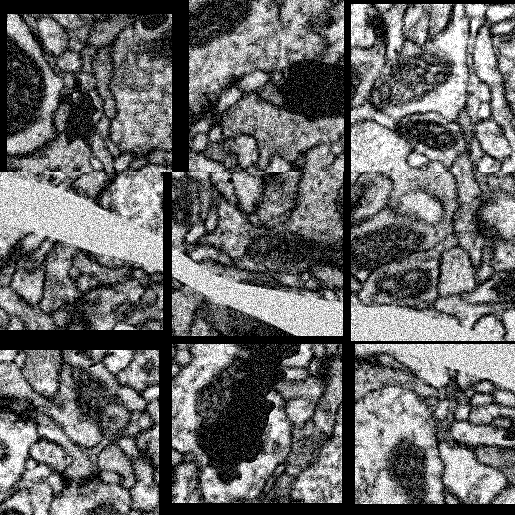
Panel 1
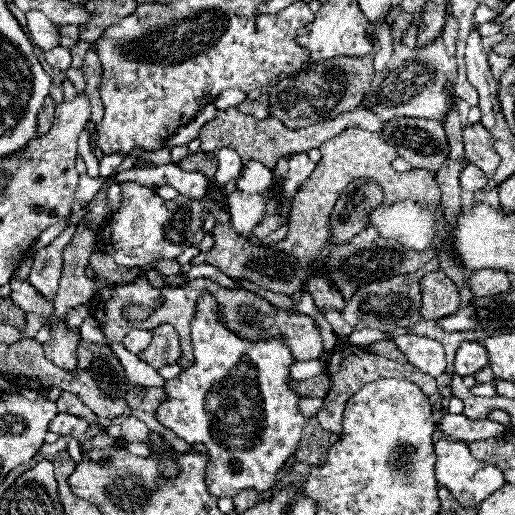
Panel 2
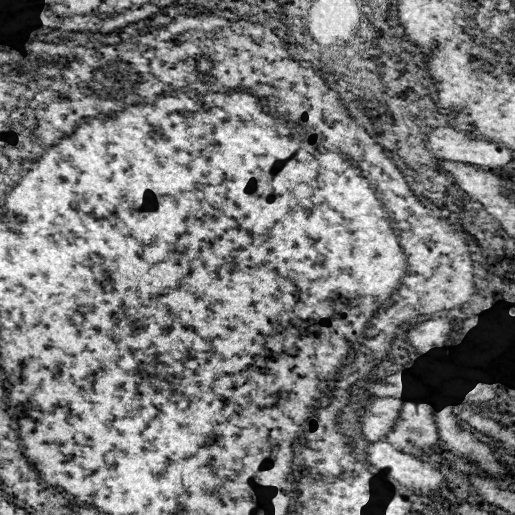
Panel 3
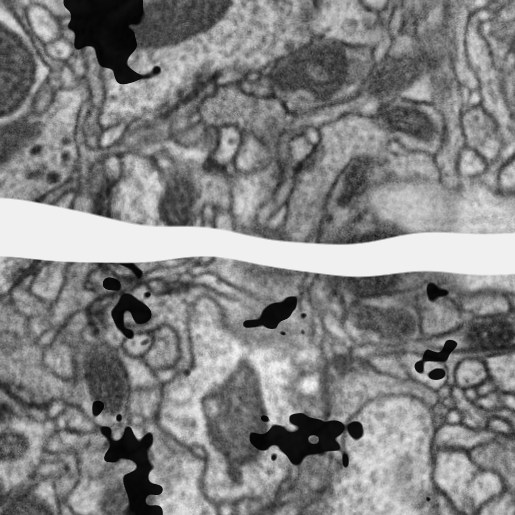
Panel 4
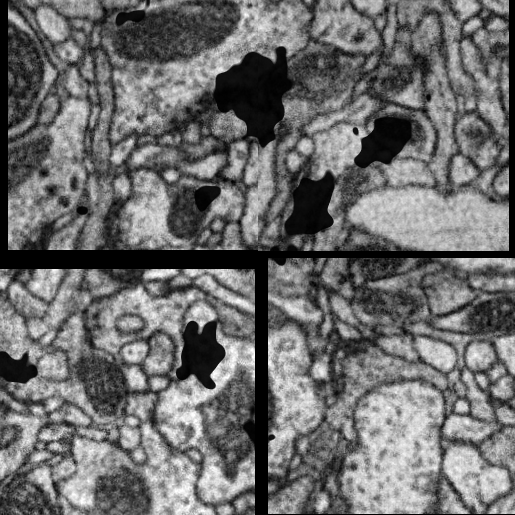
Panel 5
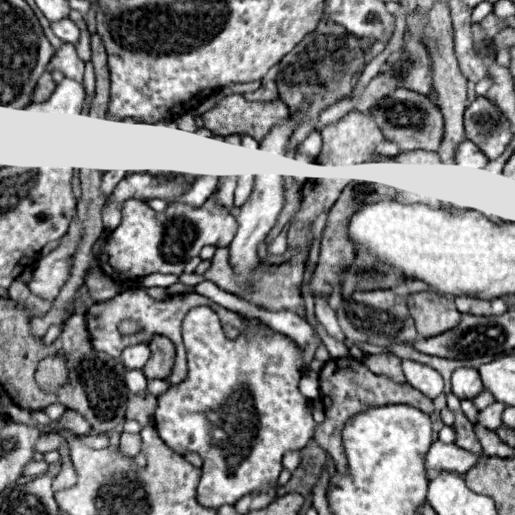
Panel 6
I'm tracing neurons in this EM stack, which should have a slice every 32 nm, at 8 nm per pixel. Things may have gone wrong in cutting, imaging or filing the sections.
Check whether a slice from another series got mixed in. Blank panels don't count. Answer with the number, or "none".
3

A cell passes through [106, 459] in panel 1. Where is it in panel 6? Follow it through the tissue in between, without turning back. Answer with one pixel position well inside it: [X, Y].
[133, 443]

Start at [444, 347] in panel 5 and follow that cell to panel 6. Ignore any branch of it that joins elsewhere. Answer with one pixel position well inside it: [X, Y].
[421, 378]

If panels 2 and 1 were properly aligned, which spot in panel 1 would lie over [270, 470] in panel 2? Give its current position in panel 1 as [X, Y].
[262, 473]

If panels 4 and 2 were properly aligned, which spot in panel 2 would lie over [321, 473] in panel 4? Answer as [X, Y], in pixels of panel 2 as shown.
[320, 449]

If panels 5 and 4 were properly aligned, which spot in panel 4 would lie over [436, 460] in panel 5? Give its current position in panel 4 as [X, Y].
[426, 470]

